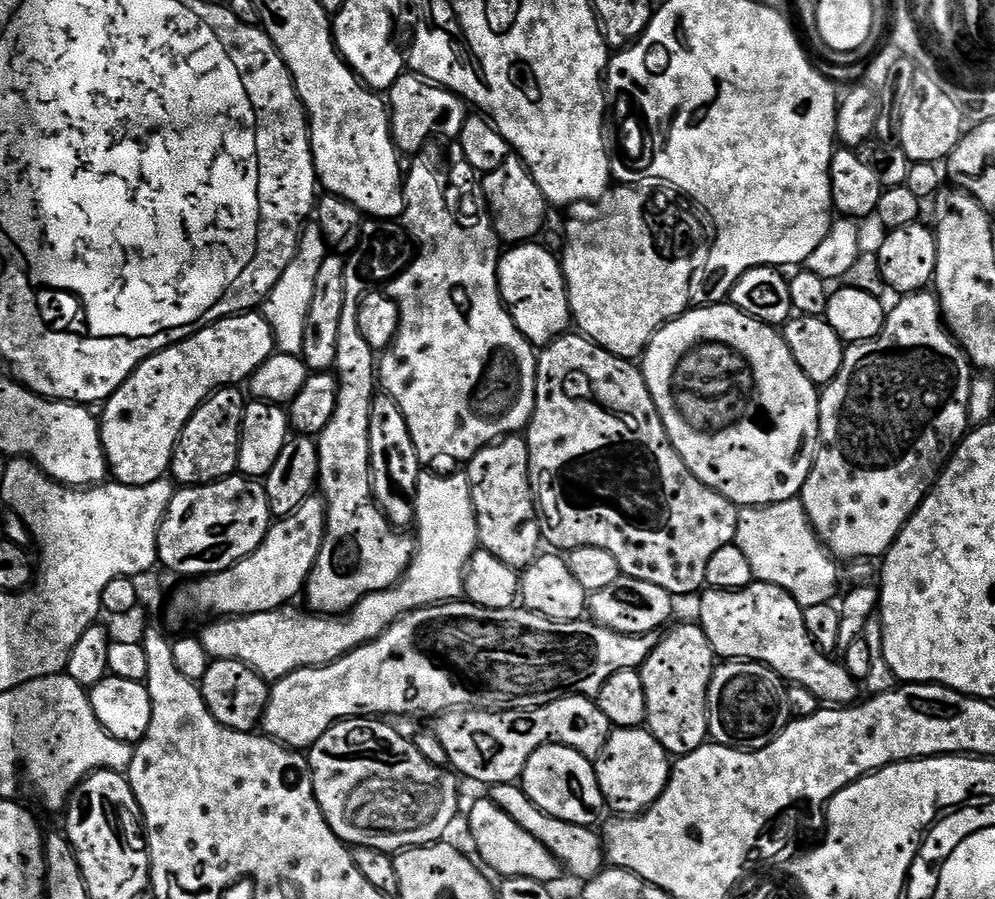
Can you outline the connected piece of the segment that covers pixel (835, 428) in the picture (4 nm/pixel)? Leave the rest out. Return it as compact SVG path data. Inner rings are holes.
M931 291L914 292L905 295L894 306L894 310L884 317L882 330L866 342L849 344L844 350L842 370L820 392L820 443L816 450L816 460L812 463L810 474L800 491L799 500L804 504L806 514L816 531L820 543L832 553L837 561L868 560L871 556L883 558L888 555L892 543L906 526L908 519L915 514L918 506L927 498L936 480L948 465L948 459L954 455L957 446L970 431L968 407L970 406L970 386L974 379L974 365L963 348L956 343L955 336L948 331L946 321L940 311L940 301Z

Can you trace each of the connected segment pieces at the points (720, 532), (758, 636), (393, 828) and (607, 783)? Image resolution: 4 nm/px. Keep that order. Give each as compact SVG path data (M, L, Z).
M579 334L559 336L539 353L536 361L536 401L532 420L526 429L526 439L532 494L536 497L538 512L543 520L542 536L547 543L549 540L556 547L553 549L569 553L582 546L598 546L598 550L607 550L608 553L614 554L614 559L618 561L623 575L642 578L642 582L651 582L653 586L662 586L662 590L666 590L674 598L680 598L690 595L691 592L699 593L705 587L706 566L710 558L714 558L714 553L722 550L722 546L731 544L736 539L740 508L731 504L725 496L718 494L698 478L694 478L686 462L682 462L678 450L674 450L666 434L666 426L654 406L654 398L646 386L643 371L633 361L623 360L602 350L587 336Z
M754 582L750 587L737 592L708 590L700 598L698 623L703 628L713 652L721 661L750 660L757 664L765 664L789 685L800 684L806 690L810 690L810 694L814 694L814 698L818 698L824 706L852 706L861 699L861 685L844 669L843 663L836 661L835 664L832 661L833 657L823 652L809 638L804 621L804 609L798 606L798 602L794 602L794 598L790 598L790 594L786 594L786 590L773 584Z
M380 718L340 720L334 726L330 726L330 730L326 730L322 734L322 738L318 738L318 742L314 742L311 748L307 749L306 755L308 757L308 768L312 771L312 785L314 786L316 801L330 826L330 830L334 830L334 834L339 840L343 840L345 844L352 848L373 848L374 850L395 854L401 852L404 848L417 848L423 844L435 844L445 839L444 831L455 822L456 815L460 812L459 782L461 783L461 781L455 771L448 768L439 768L430 762L426 762L426 758L422 758L422 754L417 750L415 743L409 737L407 740L402 733L395 732L388 724L391 723Z
M647 727L639 728L613 728L606 746L602 746L602 754L595 758L596 777L598 786L602 790L607 811L617 817L639 816L640 813L648 811L650 805L658 802L658 798L666 790L668 779L672 777L673 761L670 759L668 751L654 738L654 734L649 732Z

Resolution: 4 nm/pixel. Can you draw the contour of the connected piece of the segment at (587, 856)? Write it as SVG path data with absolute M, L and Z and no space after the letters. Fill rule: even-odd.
M519 783L514 784L494 784L490 788L490 798L526 834L534 834L538 842L542 842L552 851L556 860L560 861L563 871L572 876L577 876L580 882L593 880L599 872L604 871L606 867L606 855L604 853L604 842L601 833L595 827L587 828L586 826L574 826L574 822L562 822L562 818L554 818L546 814L525 794L523 787Z

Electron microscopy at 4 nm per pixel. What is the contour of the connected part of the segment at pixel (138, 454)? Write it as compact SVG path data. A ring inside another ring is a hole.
M249 310L240 313L239 316L228 316L224 320L214 322L210 326L198 330L193 336L186 337L182 342L172 344L169 348L163 348L162 351L156 352L150 358L146 358L142 361L130 374L130 378L126 378L126 382L122 382L122 386L118 386L118 390L103 405L102 411L104 411L104 417L101 415L98 420L100 437L102 438L102 446L104 447L104 457L108 459L108 466L115 483L125 484L126 486L146 486L150 482L158 482L159 480L165 479L165 477L169 475L172 467L172 452L176 449L178 438L182 434L186 422L190 422L194 410L198 410L198 406L202 406L205 400L220 388L236 386L241 382L247 381L254 374L254 370L258 370L258 366L262 366L262 362L266 362L270 359L276 351L276 339L272 333L272 327L270 327L264 315L259 311Z

